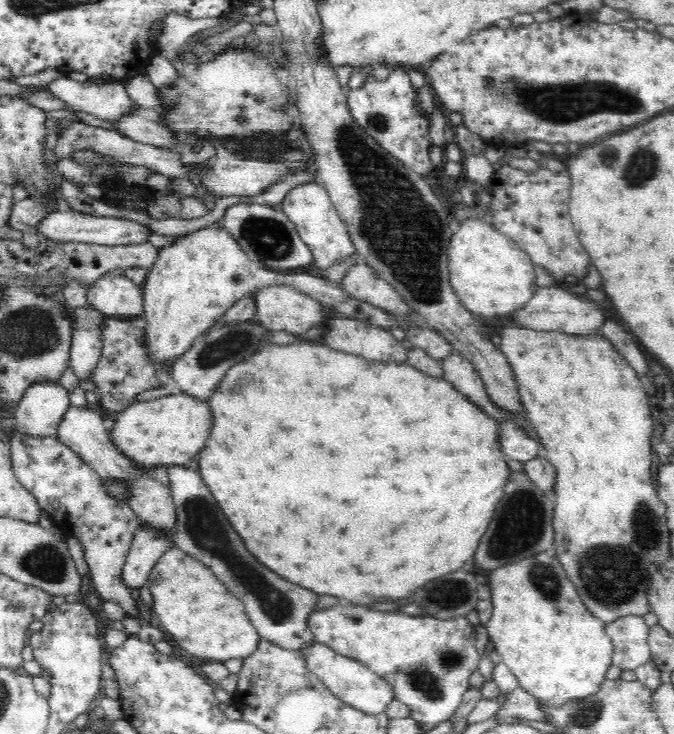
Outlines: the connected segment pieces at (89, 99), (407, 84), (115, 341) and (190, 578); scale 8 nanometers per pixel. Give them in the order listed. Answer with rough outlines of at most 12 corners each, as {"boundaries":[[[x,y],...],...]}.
{"boundaries":[[[64,76],[41,88],[108,124],[134,106],[119,80]],[[407,69],[368,75],[345,106],[380,148],[429,175],[430,117]],[[101,314],[90,381],[109,417],[166,386],[142,315]],[[171,547],[146,579],[152,611],[202,662],[258,642],[244,605]]]}

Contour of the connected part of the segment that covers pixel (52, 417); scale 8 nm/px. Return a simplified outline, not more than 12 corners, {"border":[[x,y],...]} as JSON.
{"border":[[38,380],[14,406],[13,430],[54,437],[70,406],[60,382]]}

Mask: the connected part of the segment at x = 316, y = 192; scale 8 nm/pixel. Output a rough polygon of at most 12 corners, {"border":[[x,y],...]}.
{"border":[[319,182],[297,185],[278,208],[320,270],[356,253]]}

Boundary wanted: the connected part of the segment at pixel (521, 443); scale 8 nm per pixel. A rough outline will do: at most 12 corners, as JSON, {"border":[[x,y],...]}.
{"border":[[512,421],[499,426],[507,459],[525,463],[541,446]]}

